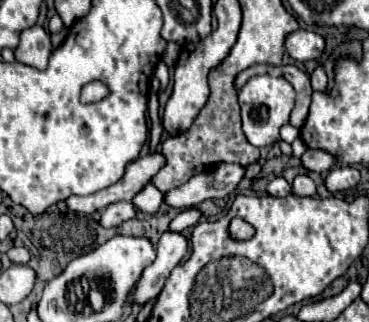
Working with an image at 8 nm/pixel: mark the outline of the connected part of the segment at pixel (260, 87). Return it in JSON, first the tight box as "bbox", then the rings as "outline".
{"bbox":[238,75,296,147],"outline":[[[256,75],[238,91],[238,101],[240,101],[240,109],[242,109],[242,129],[244,129],[246,139],[254,147],[266,147],[266,145],[272,145],[274,141],[280,139],[278,131],[284,123],[290,121],[296,93],[284,77]]]}

